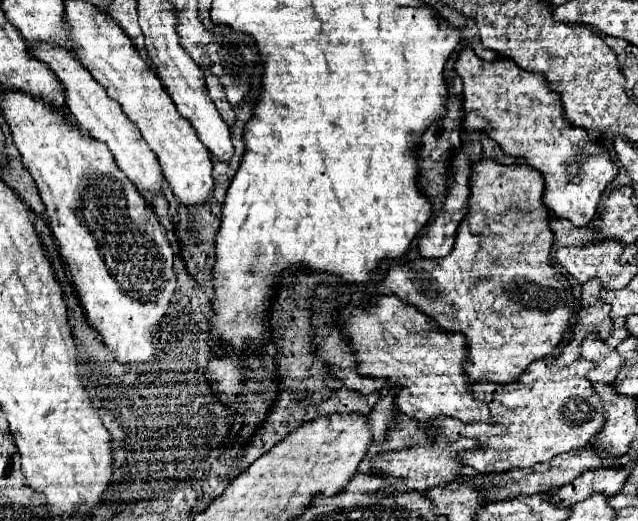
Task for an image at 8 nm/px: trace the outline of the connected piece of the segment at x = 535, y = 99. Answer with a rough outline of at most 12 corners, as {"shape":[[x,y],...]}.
{"shape":[[460,51],[464,137],[544,177],[552,215],[586,227],[618,175],[558,95],[510,59]]}

